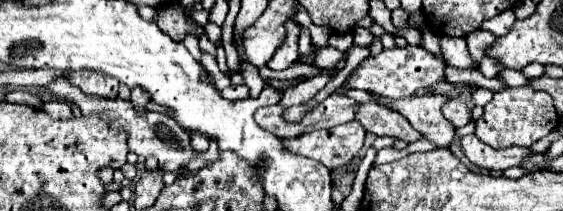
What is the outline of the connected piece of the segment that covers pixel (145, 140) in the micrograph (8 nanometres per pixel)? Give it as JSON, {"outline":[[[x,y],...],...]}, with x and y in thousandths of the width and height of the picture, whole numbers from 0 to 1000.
{"outline":[[[107,355],[99,365],[92,393],[85,393],[82,412],[75,412],[78,441],[99,460],[99,469],[110,469],[117,479],[121,498],[135,498],[146,545],[174,545],[178,564],[185,564],[192,583],[192,602],[199,611],[217,611],[224,640],[227,640],[227,697],[231,716],[238,716],[242,735],[249,744],[277,744],[284,763],[284,791],[291,810],[302,810],[313,829],[313,848],[320,839],[330,839],[334,820],[352,820],[362,782],[384,763],[384,744],[391,735],[387,725],[387,687],[377,668],[369,716],[362,725],[348,725],[341,697],[337,697],[337,668],[334,668],[334,621],[327,621],[306,555],[291,545],[291,536],[259,536],[259,545],[245,545],[234,507],[231,479],[220,479],[220,469],[181,469],[181,460],[156,460],[149,441],[142,441],[142,422],[135,422],[135,403],[128,403],[121,384],[121,365]]]}

